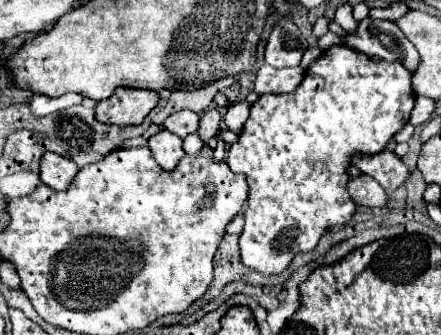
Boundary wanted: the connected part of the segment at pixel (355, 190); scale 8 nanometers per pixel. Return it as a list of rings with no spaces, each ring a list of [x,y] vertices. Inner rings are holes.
[[[363,175],[361,179],[349,181],[349,195],[357,205],[363,207],[387,207],[387,193],[385,189],[369,175]]]

